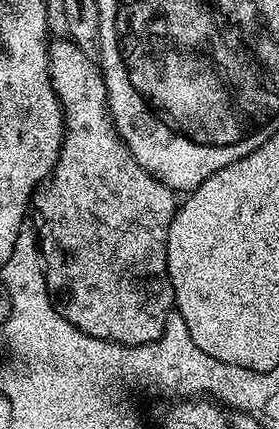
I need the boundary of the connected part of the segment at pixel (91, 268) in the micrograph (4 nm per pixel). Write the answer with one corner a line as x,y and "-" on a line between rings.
53,38
48,45
48,72
50,73
50,81
54,85
54,93
64,110
64,140
56,167
47,182
43,184
48,189
48,195
44,195
44,203
40,203
40,207
44,207
44,215
48,215
48,243
38,243
41,254
48,251
48,260
42,263
44,278
47,279
49,288
53,292
64,291
65,297
68,298
65,303
62,303
64,315
75,327
82,329
82,333
86,333
90,337
105,339
111,343
121,343
127,347
153,343
162,337
162,333
166,329
166,321
169,315
173,314
176,302
172,282
168,276
166,249
168,248
168,230
178,206
177,192
154,178
151,171
138,165
134,153
130,153
130,149
124,144
120,134
116,132
116,126
108,108
104,73
100,70
99,62
93,56
78,49
76,42
70,38

